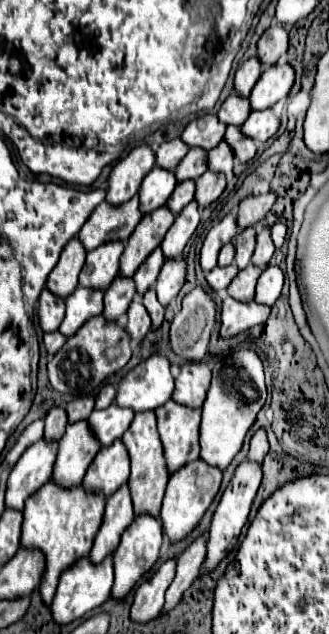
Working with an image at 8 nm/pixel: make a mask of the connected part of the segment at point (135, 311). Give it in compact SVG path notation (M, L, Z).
M135 298L127 310L125 330L133 340L143 340L145 334L149 332L149 328L151 328L151 318L147 316L147 310L141 304L141 298Z

